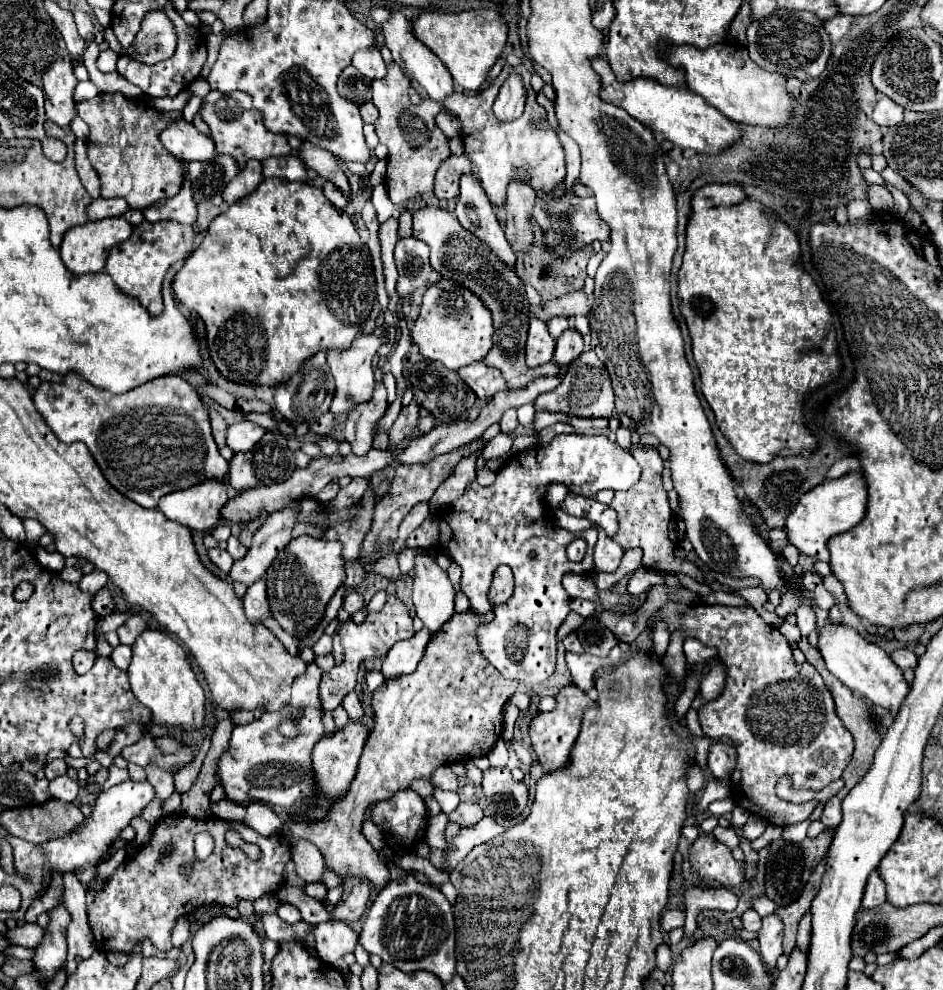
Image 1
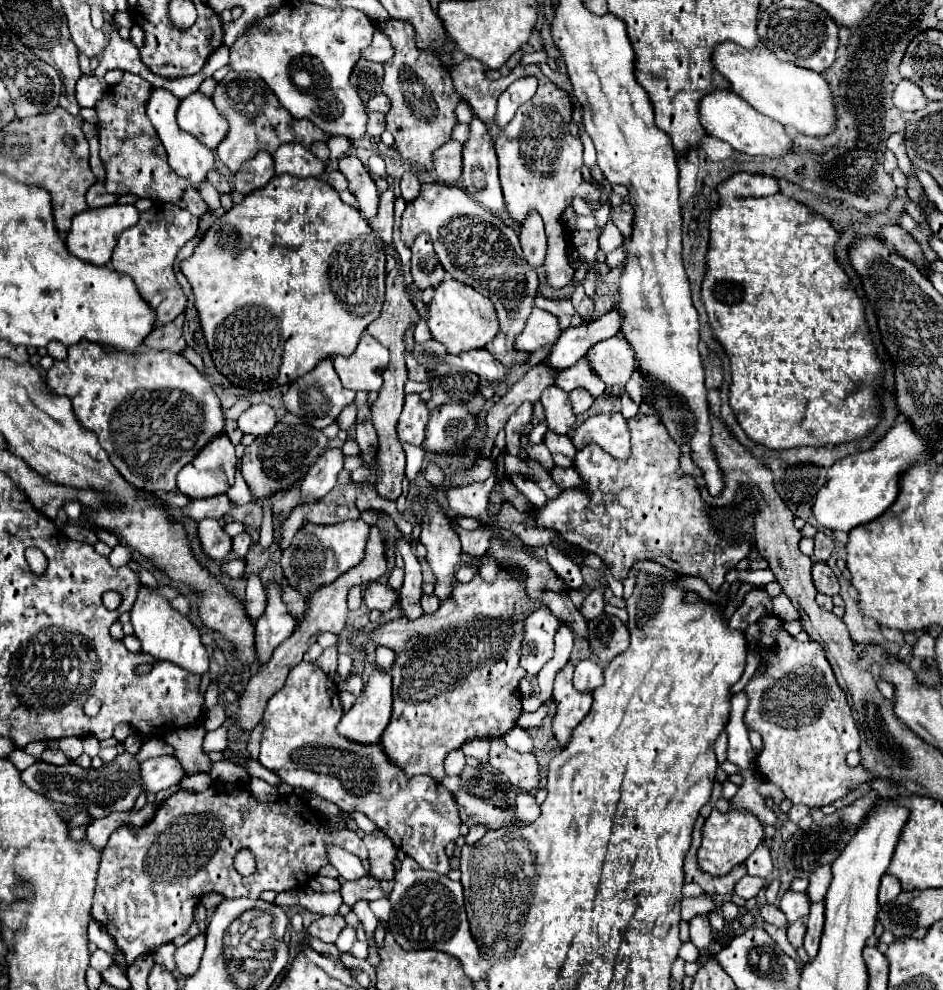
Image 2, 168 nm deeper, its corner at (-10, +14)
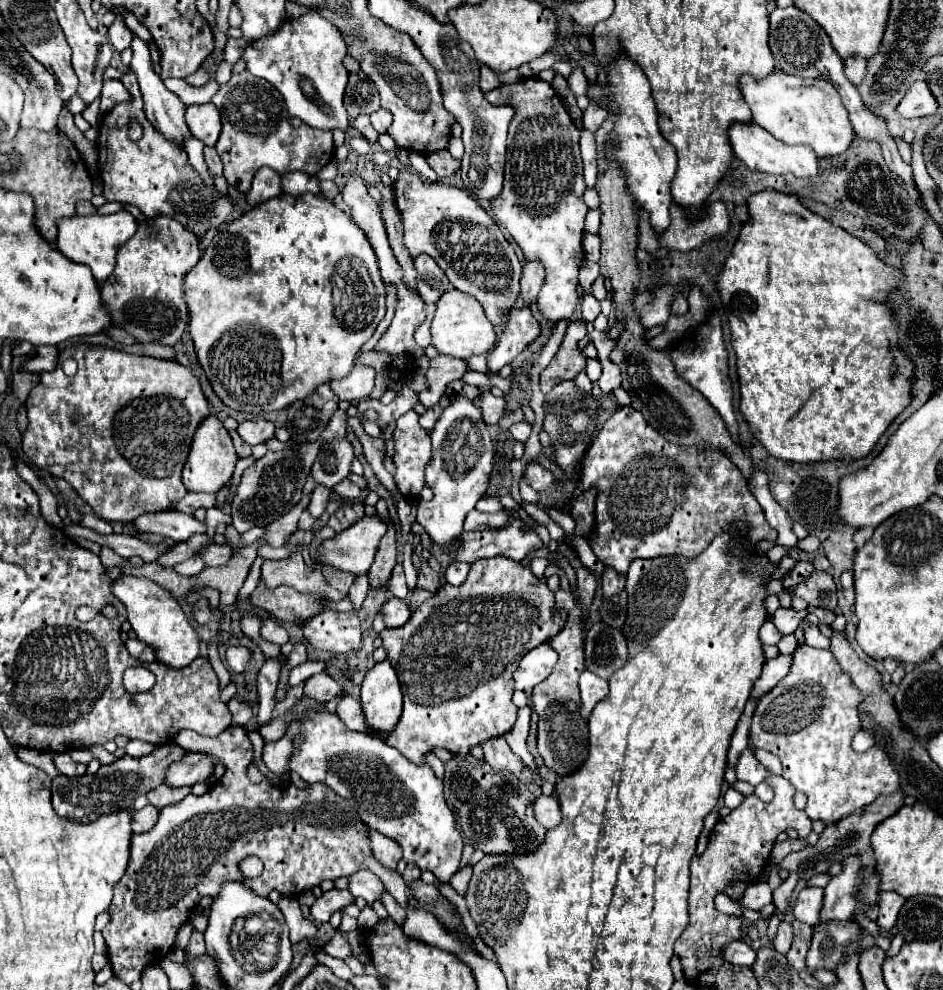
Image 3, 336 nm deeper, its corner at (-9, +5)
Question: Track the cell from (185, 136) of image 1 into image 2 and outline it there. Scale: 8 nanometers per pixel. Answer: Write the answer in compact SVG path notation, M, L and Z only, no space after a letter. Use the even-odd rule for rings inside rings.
M195 91L187 95L177 109L177 125L191 133L199 143L217 149L223 137L227 137L227 121L217 113L213 101L203 93Z

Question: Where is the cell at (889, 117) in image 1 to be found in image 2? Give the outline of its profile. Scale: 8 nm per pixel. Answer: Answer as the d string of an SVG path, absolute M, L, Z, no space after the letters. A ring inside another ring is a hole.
M901 81L893 91L893 105L901 111L917 111L927 105L925 95L911 81Z

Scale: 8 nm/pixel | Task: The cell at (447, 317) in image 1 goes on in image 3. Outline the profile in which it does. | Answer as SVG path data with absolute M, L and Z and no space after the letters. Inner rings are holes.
M456 288L446 290L436 304L436 314L432 320L432 346L440 354L468 360L474 354L490 352L494 344L496 344L496 332L494 326L488 322L480 302Z

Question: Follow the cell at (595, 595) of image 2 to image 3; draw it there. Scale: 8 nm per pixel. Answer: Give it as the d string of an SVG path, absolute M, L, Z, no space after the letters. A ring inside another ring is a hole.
M604 568L602 576L602 594L604 596L612 596L612 594L620 594L620 590L624 590L624 582L626 582L626 574L616 574L614 568Z

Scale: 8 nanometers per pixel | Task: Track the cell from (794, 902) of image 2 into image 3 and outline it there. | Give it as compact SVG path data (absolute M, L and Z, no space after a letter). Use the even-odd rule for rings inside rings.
M806 886L798 894L798 900L794 904L794 916L796 916L796 920L802 920L802 922L814 926L818 922L818 918L820 918L822 900L824 900L824 888Z

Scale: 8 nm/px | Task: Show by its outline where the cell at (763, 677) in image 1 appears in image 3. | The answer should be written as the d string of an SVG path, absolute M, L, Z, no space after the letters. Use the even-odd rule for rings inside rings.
M802 646L794 654L792 668L768 694L760 698L756 714L750 728L750 744L776 754L782 760L784 778L794 784L796 790L808 796L806 814L810 820L820 820L830 826L844 816L872 804L882 794L892 794L900 788L900 778L894 768L892 756L884 746L874 746L862 754L852 750L852 738L862 728L858 706L862 704L862 694L854 686L852 678L840 668L830 650L816 650L812 646Z

